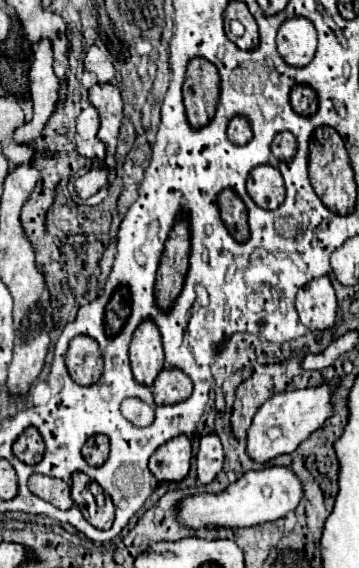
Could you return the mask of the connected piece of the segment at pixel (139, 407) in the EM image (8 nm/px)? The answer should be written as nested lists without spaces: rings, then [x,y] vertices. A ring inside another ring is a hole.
[[[127,398],[121,404],[121,414],[135,426],[149,426],[155,418],[155,412],[149,404],[139,398]]]

